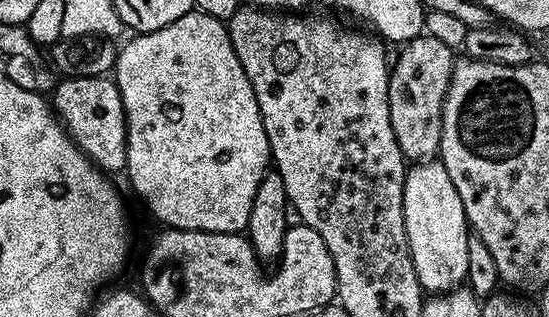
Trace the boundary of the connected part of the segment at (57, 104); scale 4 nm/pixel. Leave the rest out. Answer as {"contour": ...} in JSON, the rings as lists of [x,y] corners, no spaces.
{"contour":[[[110,76],[102,77],[63,77],[56,87],[55,94],[50,94],[49,104],[55,110],[56,117],[71,136],[77,148],[95,164],[104,174],[122,174],[127,168],[127,124],[125,107],[121,103],[121,91]]]}

